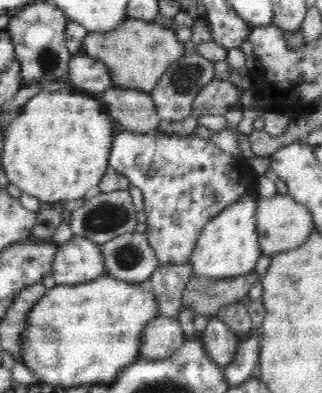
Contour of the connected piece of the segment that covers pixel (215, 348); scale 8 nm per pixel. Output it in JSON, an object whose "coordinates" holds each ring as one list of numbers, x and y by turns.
{"coordinates":[[217,317,209,319,206,328,200,332,206,354,218,366,226,368,236,356,239,341,233,330]]}

